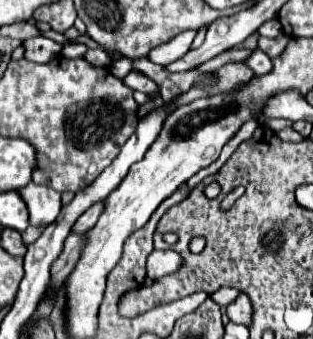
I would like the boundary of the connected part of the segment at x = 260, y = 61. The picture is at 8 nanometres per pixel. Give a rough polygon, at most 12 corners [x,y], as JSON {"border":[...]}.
{"border":[[257,48],[245,60],[255,76],[271,70],[271,58]]}

